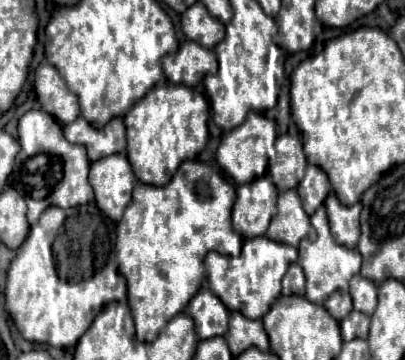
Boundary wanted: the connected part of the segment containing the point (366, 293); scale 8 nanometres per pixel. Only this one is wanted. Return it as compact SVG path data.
M353 276L351 286L349 286L349 294L353 298L353 308L363 312L363 314L373 314L375 306L377 306L377 284L363 278L363 276Z

